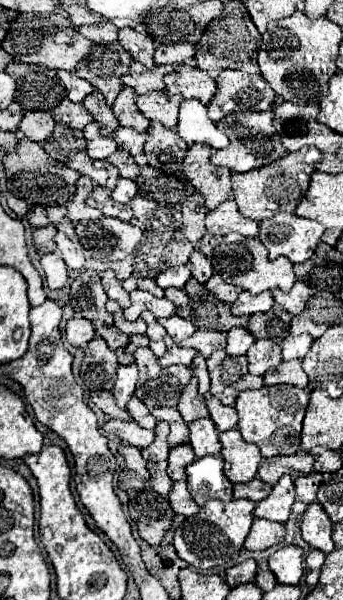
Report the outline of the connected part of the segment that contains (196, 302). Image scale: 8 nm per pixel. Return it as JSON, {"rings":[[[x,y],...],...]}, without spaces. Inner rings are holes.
{"rings":[[[207,293],[203,297],[189,297],[191,303],[191,323],[197,329],[219,329],[223,333],[229,331],[229,327],[245,327],[249,317],[235,317],[229,311],[229,305],[215,299],[215,295]]]}

